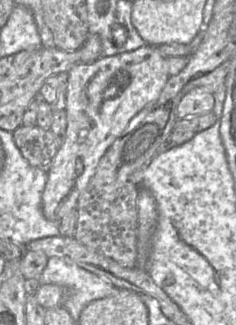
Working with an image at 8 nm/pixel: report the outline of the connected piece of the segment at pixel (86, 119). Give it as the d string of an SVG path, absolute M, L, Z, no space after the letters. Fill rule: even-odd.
M148 44L133 51L100 57L92 63L79 63L68 72L64 109L67 128L47 171L42 193L42 211L46 219L60 221L76 207L108 148L124 132L131 119L158 98L170 77L165 59L156 46Z

